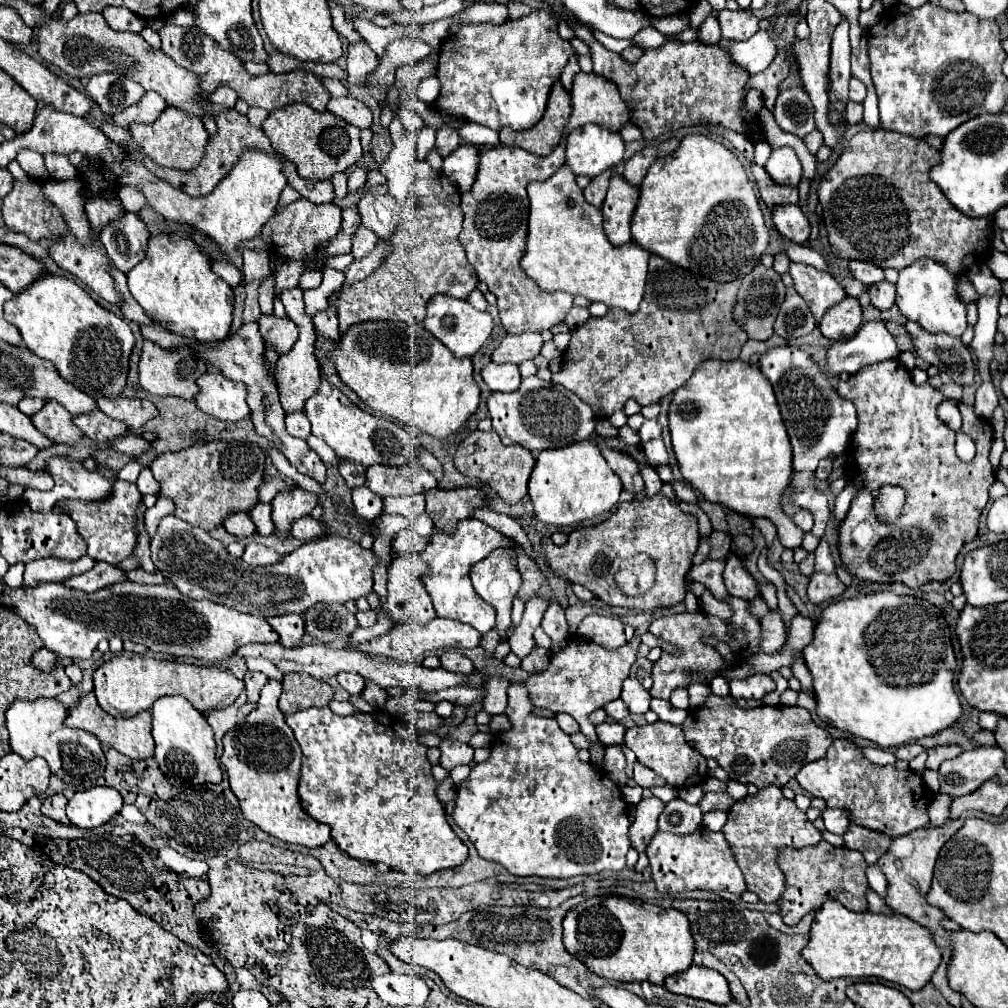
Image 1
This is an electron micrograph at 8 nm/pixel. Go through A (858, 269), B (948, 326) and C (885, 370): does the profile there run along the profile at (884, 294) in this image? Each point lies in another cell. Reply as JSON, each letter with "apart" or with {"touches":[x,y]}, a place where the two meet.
{"A":{"touches":[876,283]},"B":{"touches":[894,293]},"C":"apart"}

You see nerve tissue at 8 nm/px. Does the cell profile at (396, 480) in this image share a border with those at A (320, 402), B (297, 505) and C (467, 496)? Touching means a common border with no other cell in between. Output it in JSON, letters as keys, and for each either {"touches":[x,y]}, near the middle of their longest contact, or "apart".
{"A":{"touches":[389,465]},"B":"apart","C":{"touches":[431,488]}}

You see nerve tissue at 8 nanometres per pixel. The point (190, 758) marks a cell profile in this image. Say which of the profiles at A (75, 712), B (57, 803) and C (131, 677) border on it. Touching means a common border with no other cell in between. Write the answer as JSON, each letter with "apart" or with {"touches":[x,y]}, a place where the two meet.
{"A":{"touches":[152,733]},"B":"apart","C":{"touches":[178,695]}}

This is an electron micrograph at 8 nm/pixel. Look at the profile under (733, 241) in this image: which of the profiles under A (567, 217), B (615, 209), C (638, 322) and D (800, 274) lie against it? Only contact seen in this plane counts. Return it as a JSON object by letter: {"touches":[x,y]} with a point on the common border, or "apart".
{"A":{"touches":[641,246]},"B":{"touches":[633,214]},"C":{"touches":[693,271]},"D":"apart"}

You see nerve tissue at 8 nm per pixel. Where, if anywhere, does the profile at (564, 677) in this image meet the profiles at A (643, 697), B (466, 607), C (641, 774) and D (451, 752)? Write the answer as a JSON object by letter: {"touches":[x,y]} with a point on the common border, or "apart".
{"A":{"touches":[621,686]},"B":"apart","C":"apart","D":"apart"}

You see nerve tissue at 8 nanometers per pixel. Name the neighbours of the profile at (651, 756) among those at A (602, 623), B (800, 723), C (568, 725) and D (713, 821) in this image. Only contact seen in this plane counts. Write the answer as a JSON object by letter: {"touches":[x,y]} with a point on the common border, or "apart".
{"A":"apart","B":{"touches":[690,745]},"C":"apart","D":"apart"}

